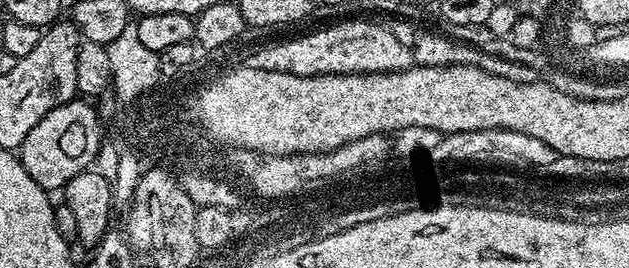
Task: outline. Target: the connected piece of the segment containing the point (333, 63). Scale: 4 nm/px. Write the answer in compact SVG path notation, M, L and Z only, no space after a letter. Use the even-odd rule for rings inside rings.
M341 20L338 24L329 24L318 32L309 32L306 36L293 36L290 40L277 40L274 44L265 44L250 54L247 67L251 70L275 70L290 72L300 76L319 76L327 72L401 72L414 67L411 50L395 38L388 23L376 24L373 20Z

